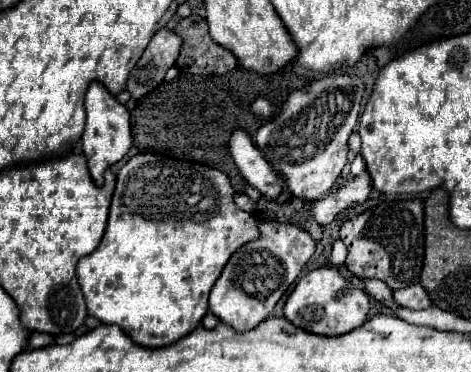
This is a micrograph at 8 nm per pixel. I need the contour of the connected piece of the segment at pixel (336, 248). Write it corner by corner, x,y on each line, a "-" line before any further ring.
336,240
336,242
332,244
332,256
330,256
332,262
334,262
336,266
342,266
342,264
346,262
346,256
348,256
346,252
348,252
348,250
346,250
346,244
344,244
342,240

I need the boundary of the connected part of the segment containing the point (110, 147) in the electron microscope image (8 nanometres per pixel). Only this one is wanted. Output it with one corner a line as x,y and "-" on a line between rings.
92,82
86,92
86,130
82,134
82,152
88,160
88,170
94,184
104,184
104,172
112,164
120,162
132,148
130,114
100,82

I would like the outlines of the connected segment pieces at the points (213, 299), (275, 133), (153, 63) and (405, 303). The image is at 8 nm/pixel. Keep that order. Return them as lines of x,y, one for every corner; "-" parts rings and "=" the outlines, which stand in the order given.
254,214
256,220
260,220
258,228
260,228
260,236
248,244
244,244
242,248
238,248
228,264
224,266
220,278
216,280
216,284
212,286
212,292
210,292
210,310
226,324
230,324
234,330
238,332
246,332
246,330
252,330
256,328
262,320
268,318
268,314
274,310
276,302
282,298
282,294
288,290
288,286
298,278
298,274
302,272
304,264
310,260
310,256
314,254
316,250
316,242
310,238
308,232
300,230
298,226
294,224
280,224
280,222
274,222
270,218
260,218
258,214
=
338,74
310,82
292,92
282,106
282,112
266,122
256,138
256,148
270,158
272,166
282,174
286,188
306,200
326,196
338,182
338,176
348,160
348,138
358,122
362,104
362,76
=
162,28
154,34
152,42
144,50
142,58
138,60
136,68
130,72
130,78
126,82
126,88
132,94
132,98
146,96
164,80
168,68
174,66
174,62
178,60
180,48
182,40
174,34
174,30
=
412,284
408,288
396,290
394,292
394,300
402,308
412,308
412,310
424,310
424,308
430,308
432,306
432,302
428,298
428,292
424,292
422,284

